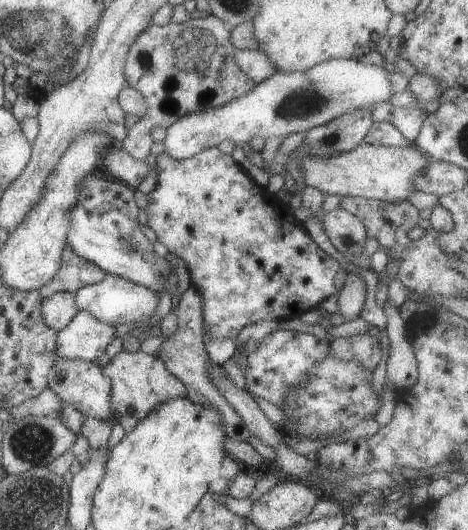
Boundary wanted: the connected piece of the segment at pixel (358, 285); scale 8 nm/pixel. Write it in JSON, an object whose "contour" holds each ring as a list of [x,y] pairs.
{"contour":[[[348,273],[338,294],[339,313],[348,321],[359,317],[366,297],[366,284],[362,277],[356,273]]]}

